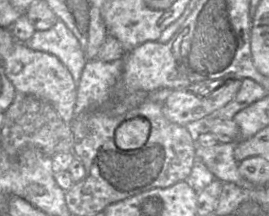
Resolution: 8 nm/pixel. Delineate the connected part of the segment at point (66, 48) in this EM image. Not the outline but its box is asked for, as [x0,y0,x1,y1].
[23,20,89,83]

